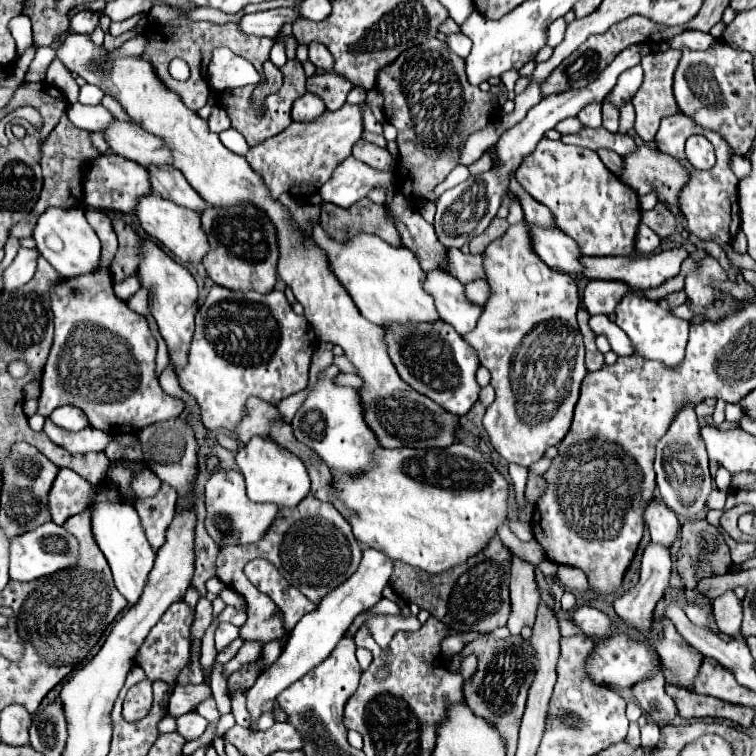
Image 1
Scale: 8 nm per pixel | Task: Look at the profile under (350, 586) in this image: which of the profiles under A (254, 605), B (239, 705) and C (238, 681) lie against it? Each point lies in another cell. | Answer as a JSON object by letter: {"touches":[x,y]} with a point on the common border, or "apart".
{"A":{"touches":[345,579]},"B":{"touches":[246,709]},"C":{"touches":[256,680]}}

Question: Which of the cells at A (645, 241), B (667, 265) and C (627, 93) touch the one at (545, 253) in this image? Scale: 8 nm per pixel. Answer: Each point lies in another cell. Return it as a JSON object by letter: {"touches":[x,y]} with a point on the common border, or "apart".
{"A":"apart","B":{"touches":[581,264]},"C":"apart"}

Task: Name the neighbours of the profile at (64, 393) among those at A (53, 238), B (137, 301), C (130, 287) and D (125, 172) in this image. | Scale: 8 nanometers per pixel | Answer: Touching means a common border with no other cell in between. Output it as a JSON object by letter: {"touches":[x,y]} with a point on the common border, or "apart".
{"A":{"touches":[100,248]},"B":{"touches":[134,310]},"C":{"touches":[117,296]},"D":{"touches":[98,209]}}

